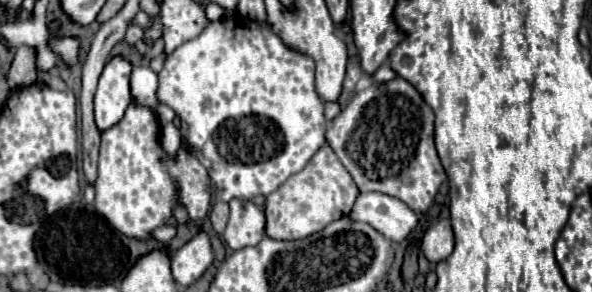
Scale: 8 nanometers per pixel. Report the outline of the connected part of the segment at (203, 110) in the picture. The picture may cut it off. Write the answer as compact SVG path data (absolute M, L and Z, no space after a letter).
M235 17L235 19L221 19L221 21L209 21L207 27L195 37L189 39L187 43L179 45L165 61L163 71L159 73L159 91L157 91L157 99L163 105L169 105L175 113L179 113L181 121L187 123L187 141L191 145L191 149L197 153L199 161L207 167L209 177L219 193L219 199L229 203L233 197L239 199L251 199L257 195L269 195L273 193L283 181L287 181L293 173L301 171L307 161L319 151L319 147L323 147L325 143L325 129L327 129L327 119L323 115L323 101L319 99L317 91L315 91L315 63L311 57L295 53L291 49L287 49L283 45L283 41L269 29L267 23L259 23L259 21L251 21L245 17Z

